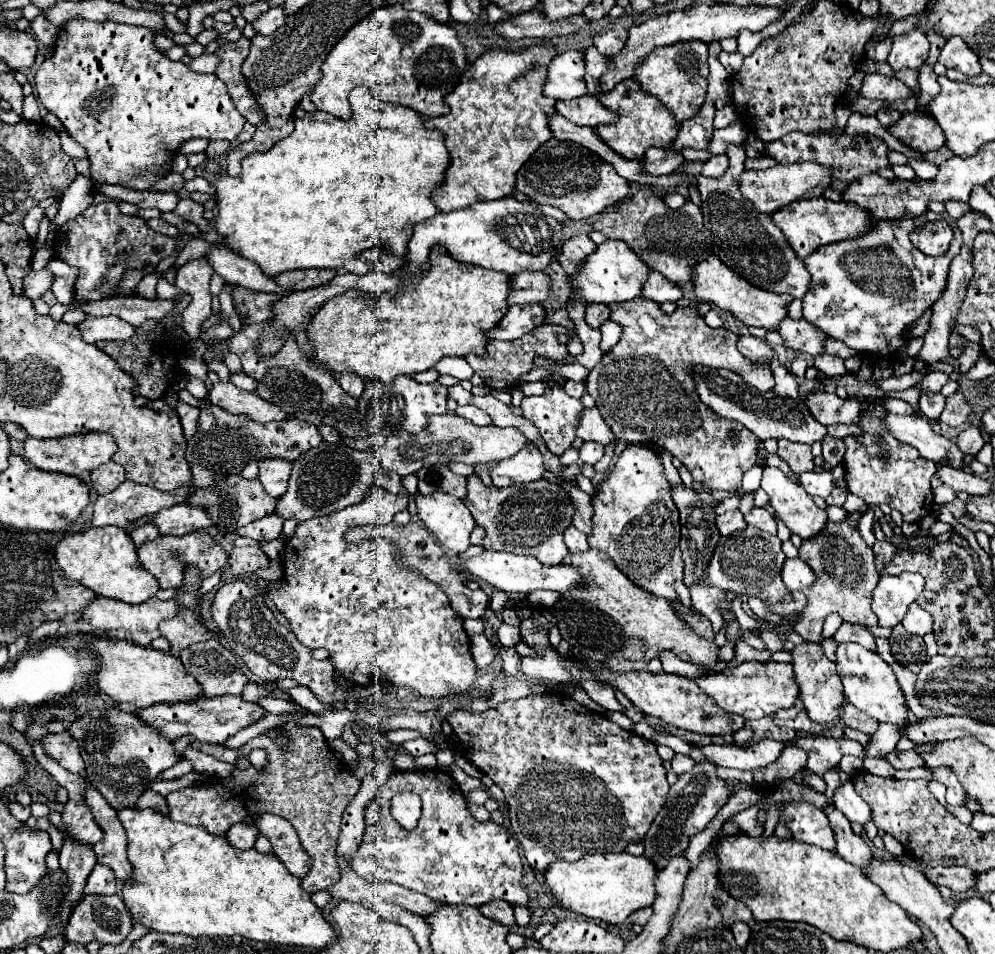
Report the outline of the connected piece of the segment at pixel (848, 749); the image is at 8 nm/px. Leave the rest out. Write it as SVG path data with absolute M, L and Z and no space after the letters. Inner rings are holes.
M804 737L796 738L792 742L795 746L808 751L808 769L812 773L824 773L832 765L838 765L842 755L860 757L862 745L850 739L832 739L832 737Z

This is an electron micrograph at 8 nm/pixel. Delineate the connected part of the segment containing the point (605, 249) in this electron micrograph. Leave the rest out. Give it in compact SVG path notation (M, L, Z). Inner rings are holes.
M604 241L598 245L598 249L584 261L582 269L572 277L572 283L578 285L578 297L586 303L616 303L616 301L628 301L632 297L638 297L642 293L644 281L648 279L648 265L624 245L624 241Z

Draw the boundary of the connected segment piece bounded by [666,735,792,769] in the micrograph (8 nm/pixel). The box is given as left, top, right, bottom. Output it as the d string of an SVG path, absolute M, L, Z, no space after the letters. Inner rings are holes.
M668 735L666 745L674 749L676 753L684 753L692 757L694 761L710 759L716 765L722 767L736 767L736 769L760 769L772 763L784 747L792 745L790 741L762 740L760 743L752 743L748 747L736 747L736 745L708 745L706 749L690 745L682 741L680 737Z

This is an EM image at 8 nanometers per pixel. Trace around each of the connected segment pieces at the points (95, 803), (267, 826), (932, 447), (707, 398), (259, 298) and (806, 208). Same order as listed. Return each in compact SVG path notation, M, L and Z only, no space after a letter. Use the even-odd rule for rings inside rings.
M94 787L84 789L84 801L92 807L94 819L98 821L98 825L104 831L104 839L94 845L96 859L100 863L112 867L112 871L118 877L118 883L124 885L124 881L128 881L128 877L132 877L132 863L128 861L128 853L126 853L128 839L126 839L124 827L120 825L116 811L108 805L108 801L104 801L104 797Z
M264 813L264 815L256 815L254 823L270 839L274 855L286 865L286 869L296 877L304 877L312 861L300 847L298 835L290 825L290 821L282 819L280 815Z
M888 413L886 427L898 441L916 447L922 457L952 469L960 469L960 471L964 469L966 463L958 445L942 435L936 435L924 419L916 415L900 417L900 415Z
M774 361L778 363L778 383L774 385L774 389L762 393L754 387L750 387L748 383L744 383L740 379L738 373L732 373L728 369L716 369L716 367L706 367L706 365L694 365L692 367L692 379L694 379L694 385L696 385L696 393L700 397L700 401L704 401L704 405L708 405L712 411L716 411L720 417L726 417L726 419L732 419L732 421L740 421L744 427L752 429L752 433L758 437L758 439L788 439L788 441L798 441L798 443L814 443L814 441L822 441L822 437L826 435L826 427L820 425L812 413L806 411L806 405L802 399L796 399L798 397L798 383L796 383L796 377L794 373L790 371L788 365L782 365L780 361Z
M244 287L234 289L234 305L240 313L248 315L246 323L262 323L274 317L274 301L280 301L282 297L276 293L256 293L248 291Z
M824 197L794 201L792 205L786 205L776 213L772 213L772 219L788 237L796 255L802 259L826 243L862 237L864 233L870 233L872 229L876 229L876 221L872 221L872 217L868 217L868 213L860 209L860 205L852 205L846 201L830 201Z

